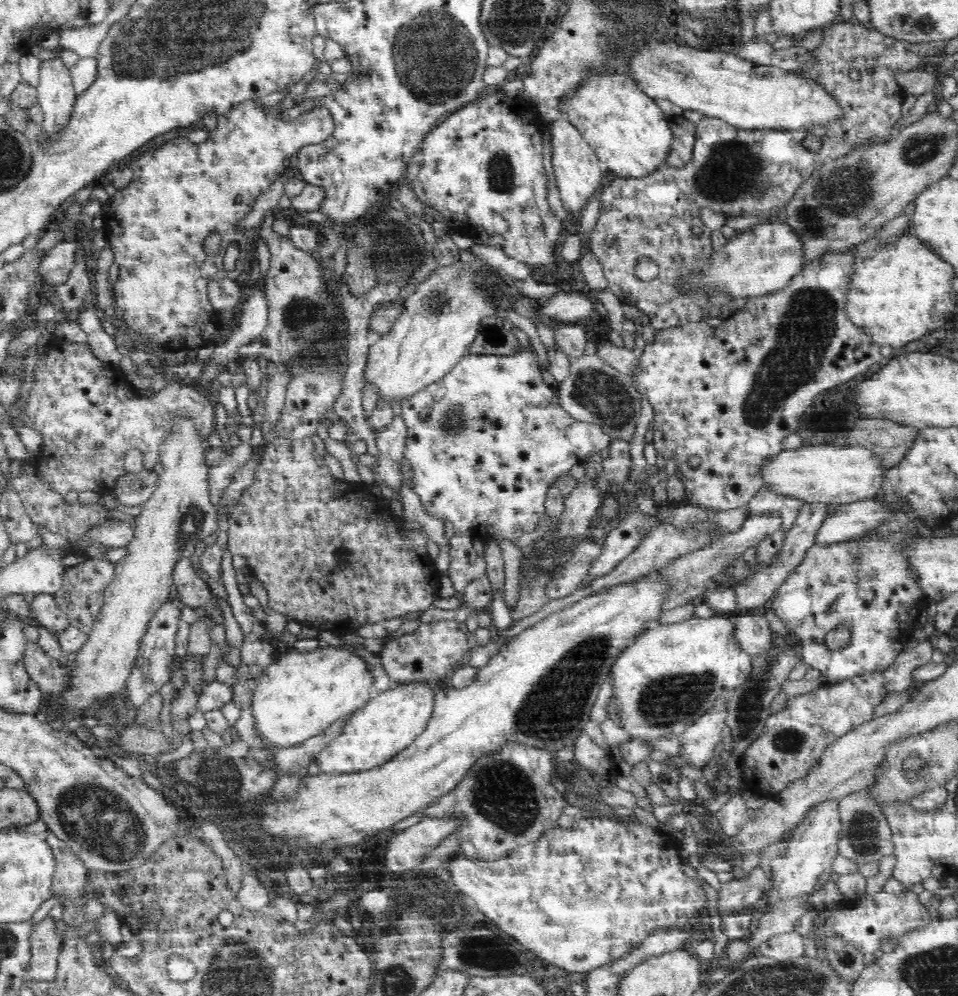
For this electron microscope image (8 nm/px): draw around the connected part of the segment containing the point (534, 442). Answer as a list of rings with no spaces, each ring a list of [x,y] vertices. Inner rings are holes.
[[[521,348],[521,351],[510,356],[490,355],[486,353],[467,353],[458,364],[451,368],[438,382],[426,385],[426,388],[418,390],[410,397],[404,398],[401,402],[402,416],[407,427],[406,448],[404,459],[408,461],[411,470],[411,487],[415,494],[421,500],[423,510],[434,519],[448,523],[450,531],[456,536],[467,535],[473,541],[486,542],[497,541],[498,538],[504,538],[508,542],[516,544],[521,536],[533,532],[538,524],[539,518],[546,513],[545,502],[547,499],[547,490],[552,482],[556,482],[558,477],[568,474],[572,466],[576,464],[587,464],[587,458],[608,447],[611,443],[610,436],[598,424],[588,422],[558,422],[566,414],[564,410],[550,408],[546,404],[558,404],[558,392],[552,392],[552,386],[546,384],[542,378],[538,361],[530,349]]]

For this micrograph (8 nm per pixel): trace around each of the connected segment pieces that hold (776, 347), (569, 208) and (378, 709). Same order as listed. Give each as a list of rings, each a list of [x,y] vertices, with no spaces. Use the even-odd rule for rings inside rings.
[[[826,251],[820,256],[814,257],[805,263],[803,269],[786,285],[786,288],[774,289],[772,292],[760,296],[748,298],[743,309],[730,315],[720,322],[690,322],[682,326],[656,330],[656,336],[652,343],[647,344],[639,353],[640,364],[638,374],[631,378],[635,388],[651,401],[655,411],[653,444],[656,452],[662,454],[664,459],[676,459],[678,473],[682,475],[685,484],[686,499],[690,503],[702,503],[712,508],[730,510],[751,502],[751,498],[763,488],[770,489],[770,485],[764,481],[763,467],[766,467],[775,457],[784,451],[784,442],[790,434],[800,430],[802,416],[812,408],[814,400],[824,392],[843,385],[851,380],[858,379],[858,374],[866,375],[866,371],[872,364],[884,363],[880,353],[880,345],[874,342],[872,335],[866,333],[862,327],[854,324],[846,311],[846,292],[850,290],[850,282],[854,276],[856,266],[855,256],[850,252]],[[698,456],[700,464],[692,466],[690,458]]]
[[[556,120],[549,123],[548,127],[551,128],[551,162],[556,177],[556,188],[560,192],[566,214],[578,214],[588,204],[588,198],[599,191],[606,182],[604,164],[595,150],[586,142],[582,133],[569,120]]]
[[[420,682],[392,685],[384,692],[376,692],[378,696],[372,698],[364,708],[359,708],[358,712],[346,722],[342,734],[334,738],[326,748],[321,748],[315,756],[319,772],[328,775],[362,772],[392,760],[396,753],[407,747],[426,728],[427,720],[433,711],[435,692],[436,690]]]

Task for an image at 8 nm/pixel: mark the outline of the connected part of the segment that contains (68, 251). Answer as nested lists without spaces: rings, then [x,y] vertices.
[[[72,238],[58,242],[46,253],[38,266],[38,274],[46,284],[56,287],[68,280],[76,262],[78,248],[81,248],[81,244],[76,238]]]

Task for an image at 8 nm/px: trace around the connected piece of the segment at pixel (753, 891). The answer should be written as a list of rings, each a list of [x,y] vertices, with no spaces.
[[[757,866],[746,877],[735,879],[733,884],[723,883],[716,898],[716,912],[724,919],[731,915],[745,914],[757,905],[772,888],[772,881]]]

